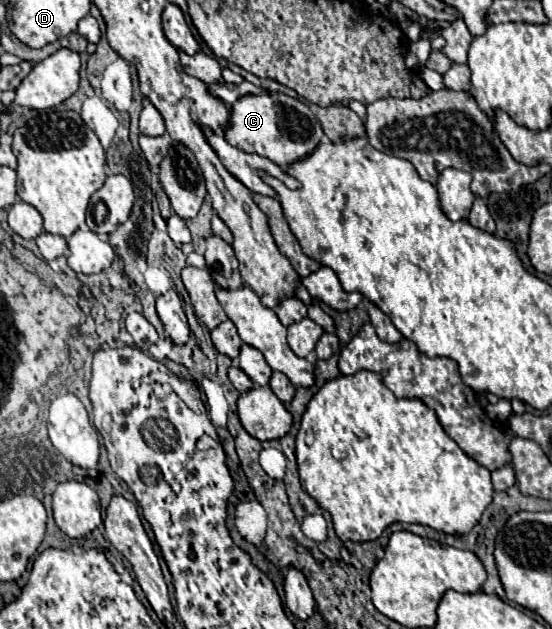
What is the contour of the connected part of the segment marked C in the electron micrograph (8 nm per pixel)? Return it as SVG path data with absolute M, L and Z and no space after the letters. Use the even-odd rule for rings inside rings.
M282 93L266 95L246 95L232 107L230 127L224 131L224 137L230 145L246 151L258 153L282 169L306 159L322 141L324 131L316 115L298 99L292 99Z

